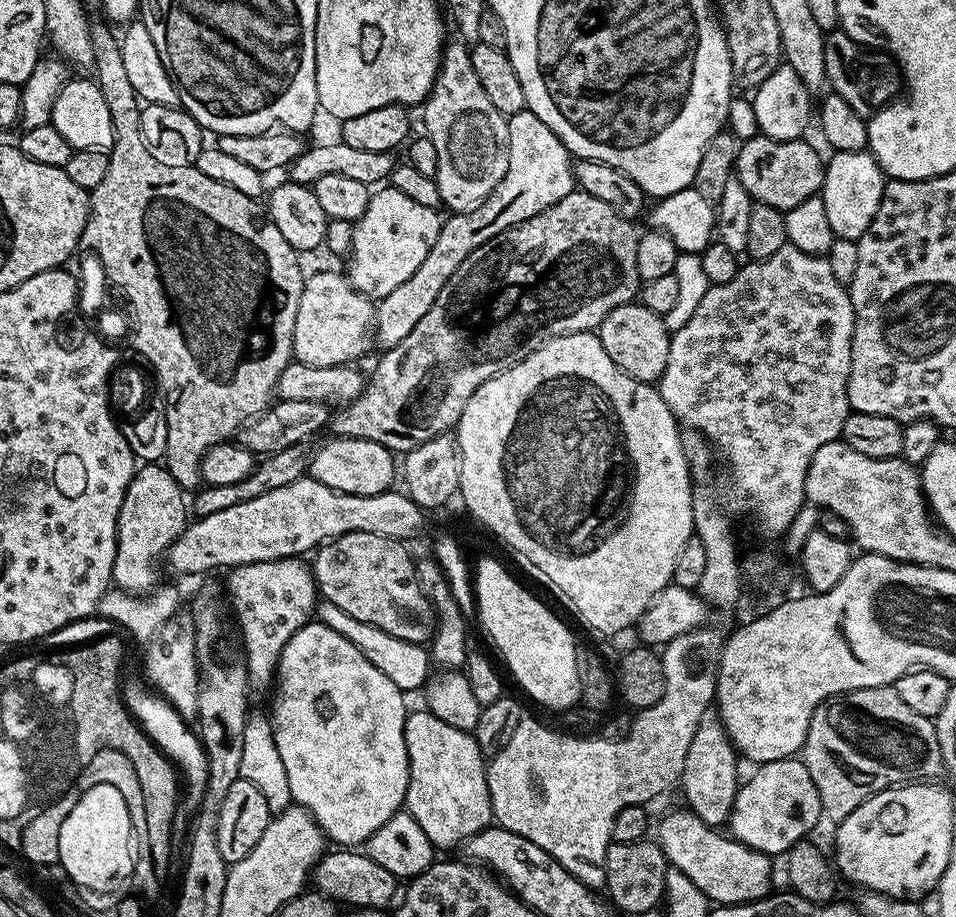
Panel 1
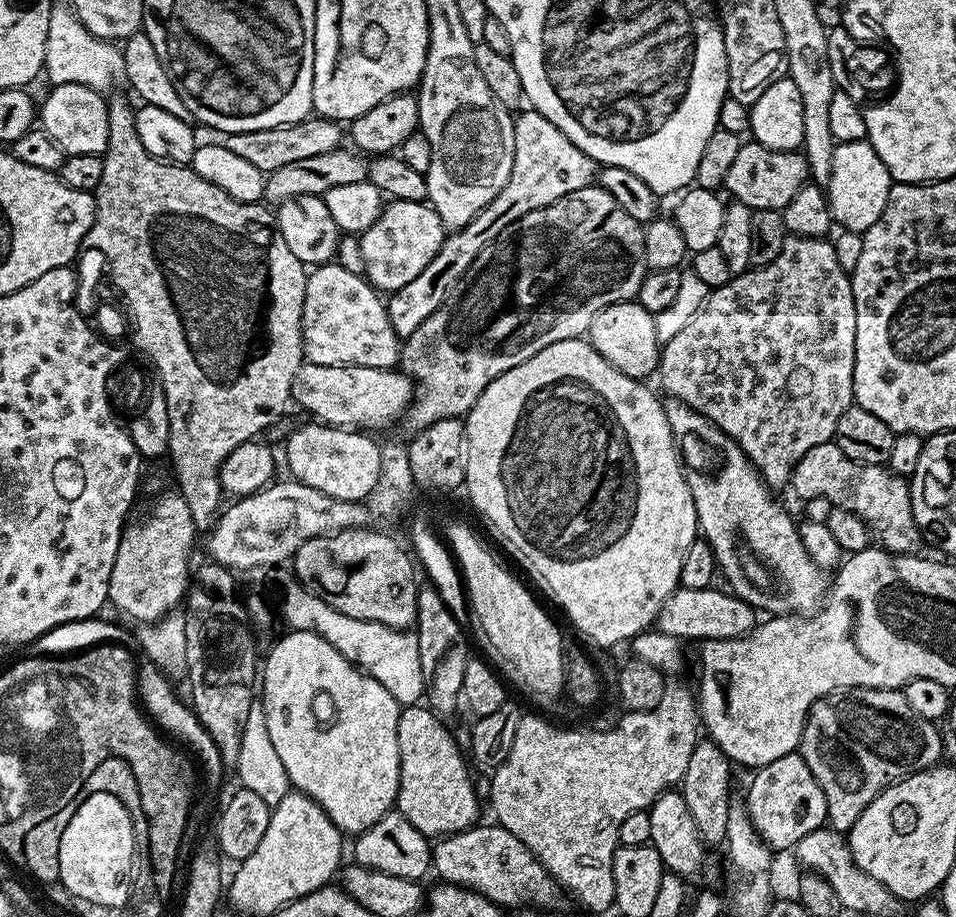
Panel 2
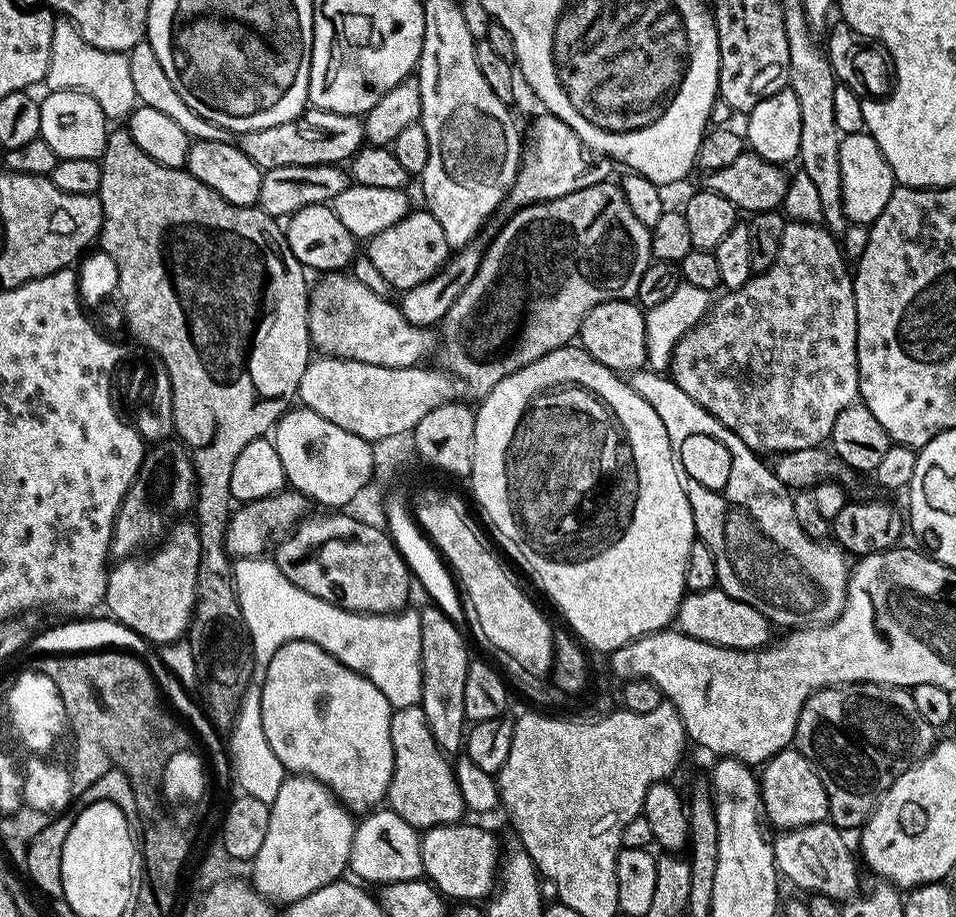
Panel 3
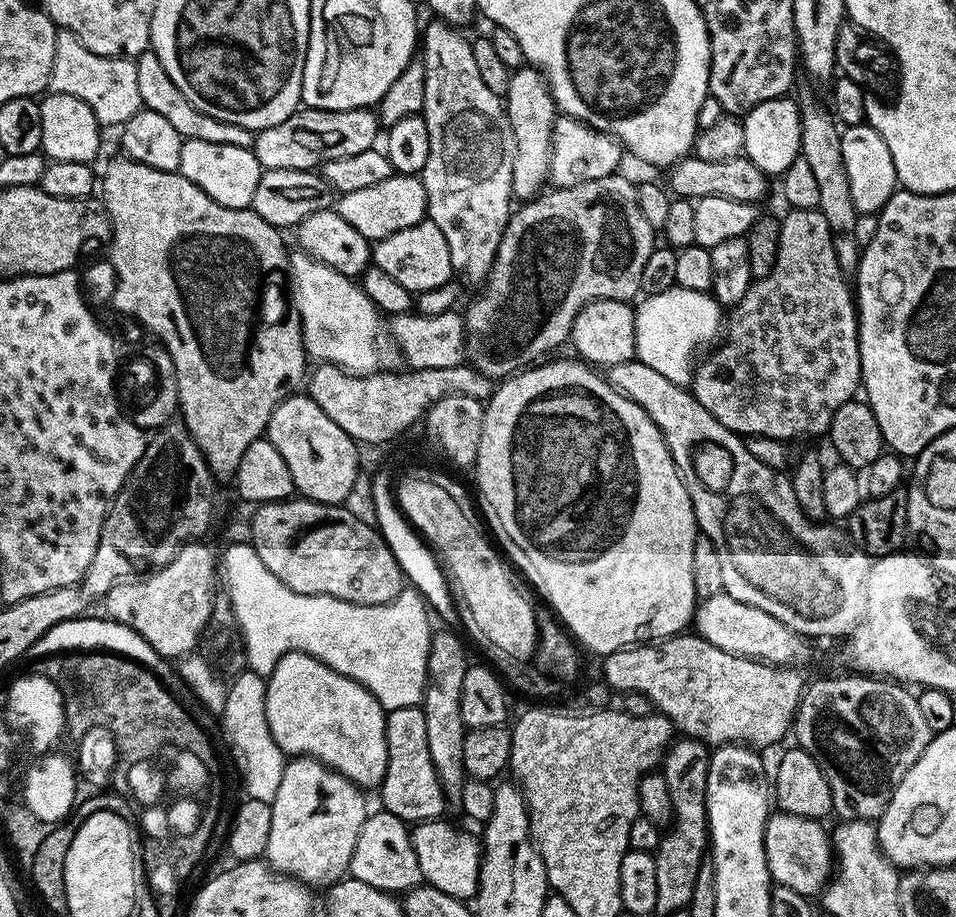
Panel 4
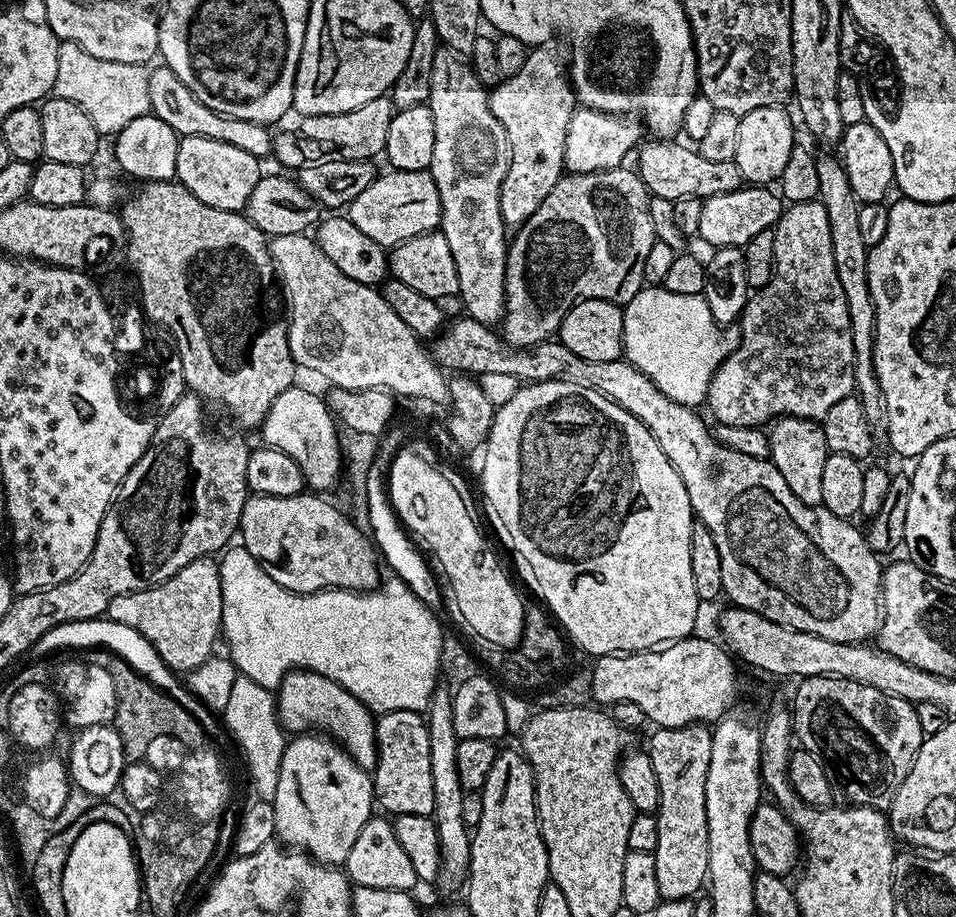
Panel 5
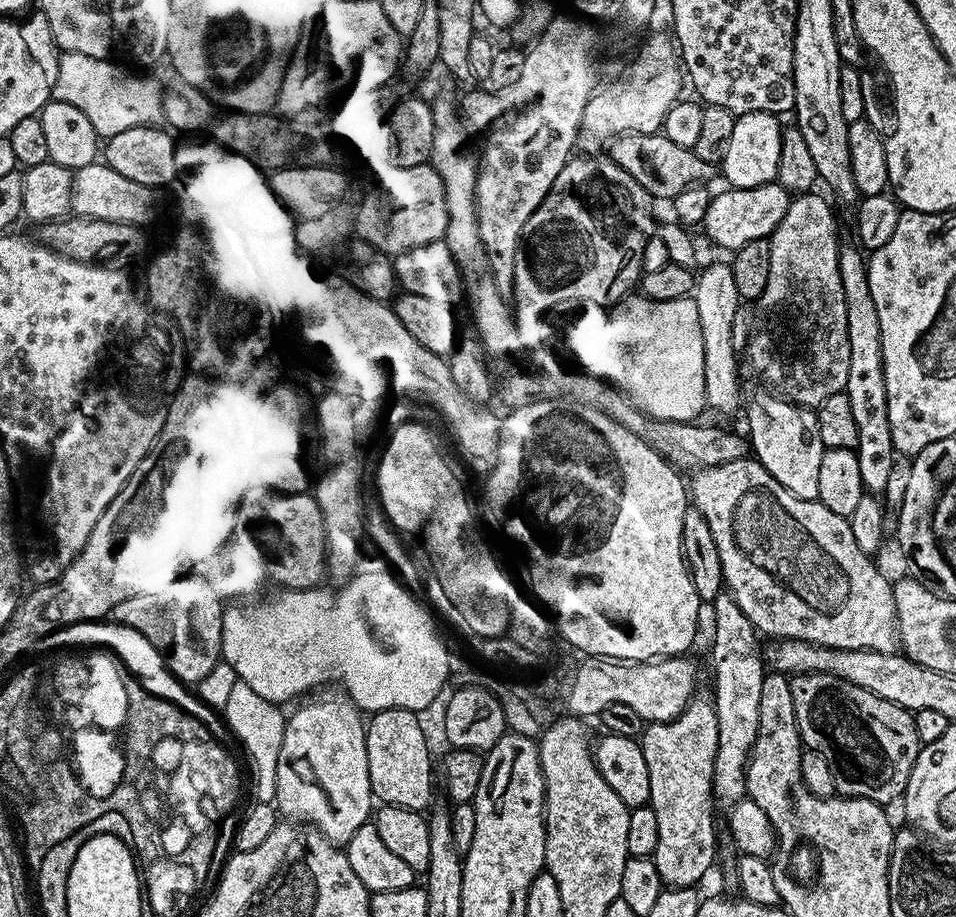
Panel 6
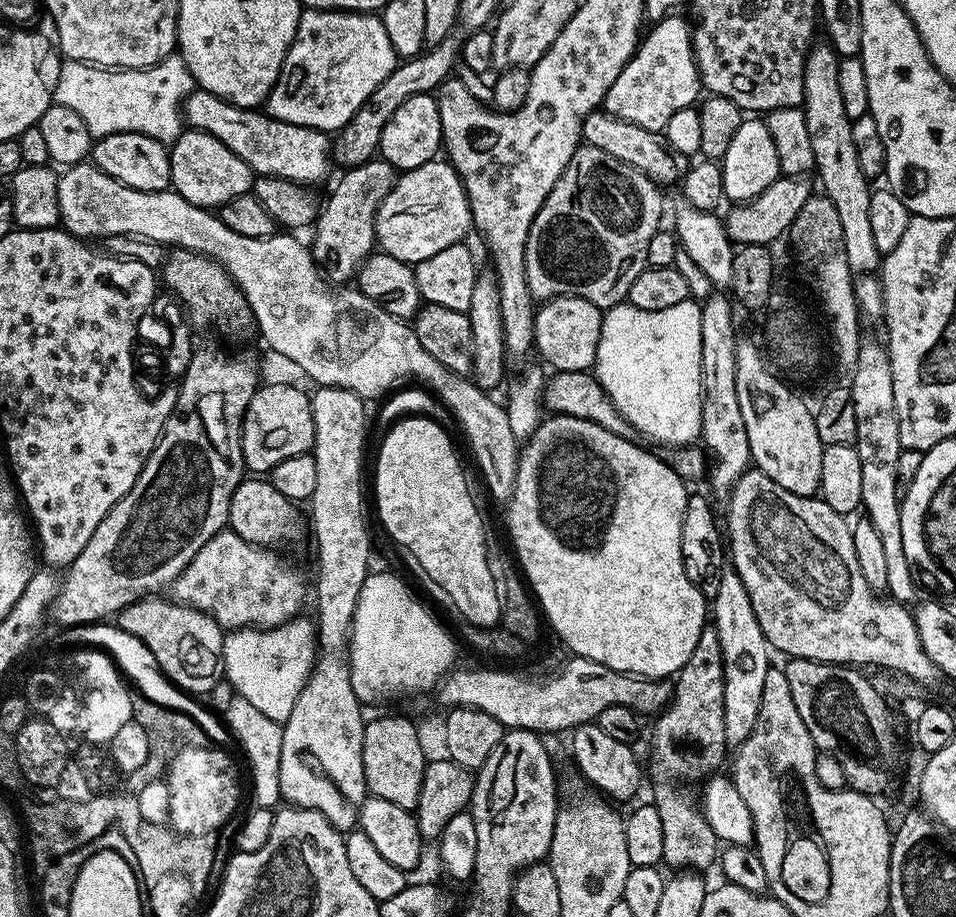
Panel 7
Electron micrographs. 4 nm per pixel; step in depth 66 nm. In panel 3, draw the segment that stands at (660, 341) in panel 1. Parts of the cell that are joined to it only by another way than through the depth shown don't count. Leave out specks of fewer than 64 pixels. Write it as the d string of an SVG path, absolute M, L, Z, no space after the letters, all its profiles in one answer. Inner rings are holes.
M632 300L602 302L586 314L580 327L579 347L589 352L598 362L602 362L602 366L606 366L611 372L637 372L648 364L645 315L645 309Z

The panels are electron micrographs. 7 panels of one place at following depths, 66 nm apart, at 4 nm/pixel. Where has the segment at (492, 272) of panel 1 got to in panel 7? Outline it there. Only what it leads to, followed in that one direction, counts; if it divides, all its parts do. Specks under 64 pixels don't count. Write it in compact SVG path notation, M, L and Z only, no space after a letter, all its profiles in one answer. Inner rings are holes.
M589 144L577 148L576 153L570 158L566 170L562 170L558 182L554 182L554 190L550 190L546 202L542 202L542 206L528 231L524 261L526 262L526 278L533 301L552 300L555 296L581 296L594 302L594 306L598 306L602 310L610 309L621 303L628 295L630 282L634 282L634 278L638 278L638 274L642 274L642 270L647 265L646 250L650 246L650 238L654 238L654 234L661 231L660 215L664 212L664 200L660 197L660 192L661 189L650 177L626 162L618 162L618 158L614 158L614 154L606 154L606 150L598 150Z

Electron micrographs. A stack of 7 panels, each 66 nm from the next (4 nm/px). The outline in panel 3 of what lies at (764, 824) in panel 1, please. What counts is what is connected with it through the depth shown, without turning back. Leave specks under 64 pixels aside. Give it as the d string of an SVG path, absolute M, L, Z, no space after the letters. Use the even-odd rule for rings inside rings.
M795 747L783 748L778 755L772 757L767 764L763 765L758 779L763 815L767 823L769 825L772 823L776 830L823 824L828 820L826 786L822 786L822 778L818 778L812 763Z

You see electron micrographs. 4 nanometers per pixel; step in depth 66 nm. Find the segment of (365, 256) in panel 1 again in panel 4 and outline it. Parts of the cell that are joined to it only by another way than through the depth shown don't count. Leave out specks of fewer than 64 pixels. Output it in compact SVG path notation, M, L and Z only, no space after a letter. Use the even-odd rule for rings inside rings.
M427 218L419 220L414 226L406 226L406 230L398 230L398 234L390 234L375 241L372 264L390 274L395 282L413 294L441 288L454 276L450 262L450 246L446 246L446 237L442 230L438 230L438 226L434 226L434 222Z

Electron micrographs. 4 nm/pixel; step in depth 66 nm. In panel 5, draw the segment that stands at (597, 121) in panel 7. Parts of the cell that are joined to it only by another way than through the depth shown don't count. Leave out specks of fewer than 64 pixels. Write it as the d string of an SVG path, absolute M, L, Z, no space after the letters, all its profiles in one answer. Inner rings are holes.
M648 138L639 145L635 153L635 156L637 155L636 164L634 163L635 171L652 196L670 201L691 196L707 198L714 194L730 194L742 187L740 171L735 160L713 162L711 158L702 158L700 151L687 143L684 143L685 145L672 143L676 142L668 138Z

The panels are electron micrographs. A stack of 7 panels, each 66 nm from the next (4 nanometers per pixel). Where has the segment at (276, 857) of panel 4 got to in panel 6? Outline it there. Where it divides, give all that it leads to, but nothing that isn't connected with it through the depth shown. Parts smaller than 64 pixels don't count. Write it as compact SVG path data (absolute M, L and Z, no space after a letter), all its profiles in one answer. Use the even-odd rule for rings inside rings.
M335 691L302 705L293 716L287 717L282 734L282 750L278 750L274 803L281 817L316 827L333 846L346 846L350 838L358 834L361 826L369 823L374 812L374 797L366 758L365 717L343 691Z

